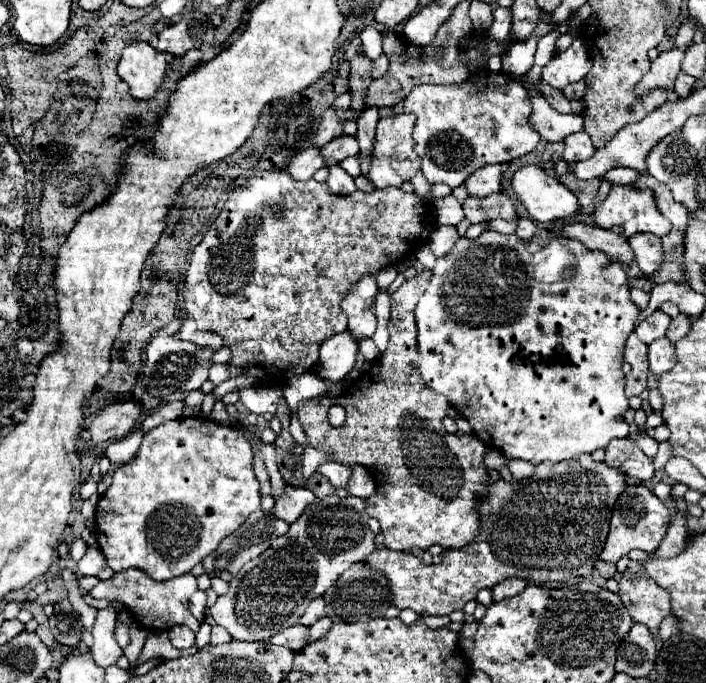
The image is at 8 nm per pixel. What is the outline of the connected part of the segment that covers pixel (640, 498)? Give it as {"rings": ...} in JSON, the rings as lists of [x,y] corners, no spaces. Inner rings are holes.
{"rings":[[[628,486],[624,494],[620,494],[620,498],[616,500],[616,508],[612,510],[610,532],[608,532],[604,550],[600,554],[600,560],[616,564],[622,556],[626,556],[634,548],[654,552],[660,546],[668,526],[670,526],[668,508],[646,486]]]}

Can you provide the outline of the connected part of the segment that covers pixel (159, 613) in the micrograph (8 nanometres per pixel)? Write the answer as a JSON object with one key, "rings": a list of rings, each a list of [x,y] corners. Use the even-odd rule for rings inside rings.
{"rings":[[[132,568],[132,570],[124,570],[120,574],[114,574],[106,582],[98,582],[90,590],[90,596],[92,598],[104,598],[110,602],[122,600],[126,610],[136,618],[138,626],[142,626],[146,630],[168,630],[176,624],[186,624],[188,628],[198,632],[200,622],[188,610],[188,600],[192,596],[192,592],[196,592],[196,588],[198,588],[196,578],[190,572],[184,576],[178,576],[176,580],[156,581],[150,580],[144,572]]]}

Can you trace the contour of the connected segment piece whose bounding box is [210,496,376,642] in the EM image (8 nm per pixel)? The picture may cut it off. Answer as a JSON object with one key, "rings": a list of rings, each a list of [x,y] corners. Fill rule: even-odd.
{"rings":[[[316,498],[300,518],[290,524],[284,536],[272,540],[268,550],[240,568],[230,582],[228,594],[220,596],[210,608],[210,616],[218,626],[226,628],[234,640],[268,640],[298,624],[314,598],[322,596],[344,570],[374,550],[376,544],[368,528],[364,498]]]}

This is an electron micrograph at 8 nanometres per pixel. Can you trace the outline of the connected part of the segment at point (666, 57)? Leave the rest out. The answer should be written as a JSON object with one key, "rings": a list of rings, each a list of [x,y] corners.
{"rings":[[[668,50],[662,52],[650,66],[648,74],[638,82],[636,86],[636,96],[644,96],[656,88],[666,90],[668,94],[674,92],[674,80],[680,72],[680,62],[684,58],[684,50]]]}

